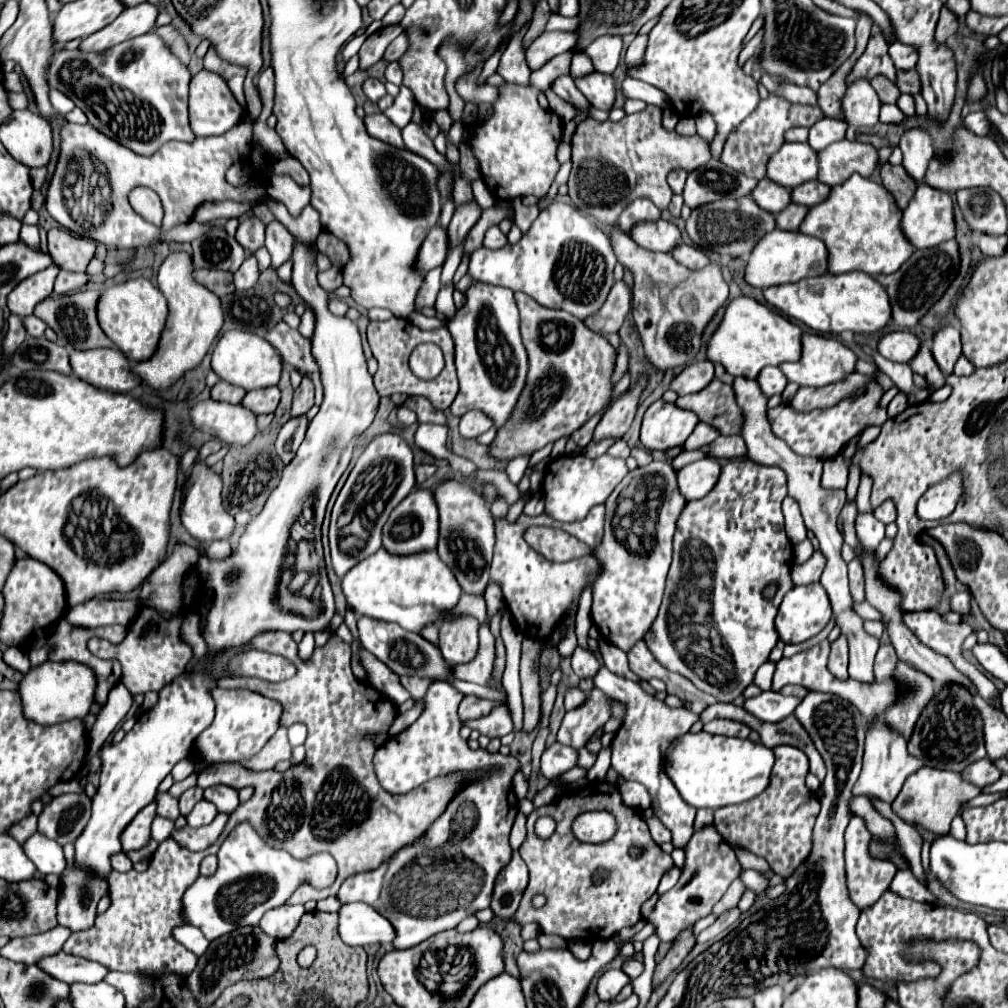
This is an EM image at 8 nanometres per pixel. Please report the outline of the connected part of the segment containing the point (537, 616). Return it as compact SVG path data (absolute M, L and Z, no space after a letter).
M599 504L591 508L591 512L575 524L559 524L547 514L529 518L525 514L519 516L515 524L509 524L505 518L495 520L495 534L497 534L497 544L495 544L495 554L491 562L491 580L499 582L503 588L503 596L507 602L507 610L515 618L519 630L525 636L547 640L553 632L553 628L561 622L565 610L569 604L581 596L585 584L593 584L595 578L599 576L599 562L595 556L583 556L577 560L569 560L563 564L549 562L543 558L539 552L535 552L531 546L527 546L523 534L529 526L551 526L551 528L561 528L567 534L575 536L577 540L585 542L587 546L595 548L601 538L603 538L603 516L605 516L605 506Z

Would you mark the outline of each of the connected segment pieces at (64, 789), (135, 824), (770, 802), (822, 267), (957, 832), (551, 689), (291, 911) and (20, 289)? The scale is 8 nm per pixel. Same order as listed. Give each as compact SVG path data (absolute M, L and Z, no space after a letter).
M72 779L66 782L60 782L48 790L48 794L52 797L59 796L61 794L72 793L72 792L83 792L79 788L79 780Z
M151 802L147 808L143 808L143 812L139 812L139 816L135 816L135 820L131 820L131 824L123 830L123 834L121 834L123 852L139 850L141 846L145 846L151 840L153 818L155 818L155 802Z
M777 746L773 752L775 768L771 770L767 792L755 796L755 800L747 800L747 804L715 810L715 826L725 842L739 844L739 848L763 856L771 870L785 880L811 854L811 832L819 814L819 798L805 786L805 776L809 772L809 760L805 754L795 746Z
M775 228L763 240L757 242L757 246L751 250L751 256L745 266L745 282L753 288L769 288L779 284L791 284L799 282L809 276L821 276L827 274L827 248L821 240L801 234L801 232L785 232Z
M960 814L952 820L949 833L959 840L966 839L966 827Z
M555 668L551 674L550 686L541 695L541 728L549 726L549 716L555 702L559 680L561 680L561 668Z
M285 904L285 906L269 910L261 918L259 928L271 938L287 938L297 928L297 924L299 924L303 914L305 914L303 906L289 906L289 904Z
M51 264L51 268L45 268L43 272L37 272L35 276L29 276L27 280L21 280L9 294L7 304L13 314L19 316L29 316L33 314L35 306L51 296L53 292L53 282L59 274L59 266Z

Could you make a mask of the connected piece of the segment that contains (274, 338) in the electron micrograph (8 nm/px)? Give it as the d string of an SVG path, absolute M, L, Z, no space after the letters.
M279 322L271 332L267 332L265 338L271 342L273 348L277 348L283 362L291 362L295 370L311 378L311 382L315 384L315 404L319 406L323 400L323 388L319 380L319 368L311 356L311 340L303 338L285 322Z

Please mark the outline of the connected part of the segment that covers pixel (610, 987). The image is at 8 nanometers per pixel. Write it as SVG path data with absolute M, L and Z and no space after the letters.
M607 970L599 976L595 990L599 1000L613 1000L625 984L629 984L629 976L623 970Z

